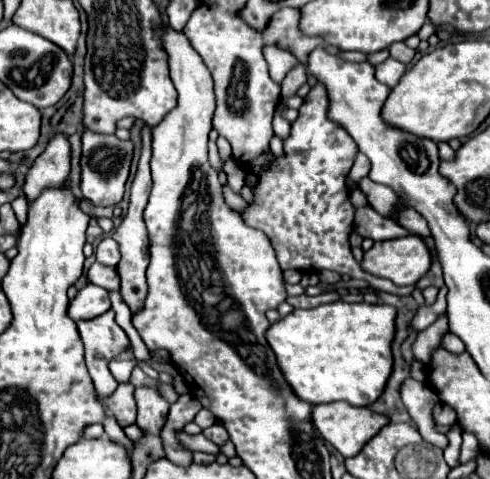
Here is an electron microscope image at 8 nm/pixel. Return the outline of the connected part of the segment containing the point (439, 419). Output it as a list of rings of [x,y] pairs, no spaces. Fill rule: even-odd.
[[[439,402],[439,404],[435,406],[435,410],[433,410],[433,418],[435,418],[435,422],[441,424],[441,426],[453,426],[453,424],[457,422],[457,412],[451,410],[451,406]]]

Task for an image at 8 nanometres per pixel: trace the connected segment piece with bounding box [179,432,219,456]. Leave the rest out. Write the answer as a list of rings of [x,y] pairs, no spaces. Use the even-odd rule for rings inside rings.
[[[181,432],[179,440],[181,440],[181,444],[183,444],[185,448],[189,448],[189,450],[193,450],[193,452],[199,450],[199,452],[209,452],[209,454],[213,454],[213,456],[219,454],[219,448],[217,448],[213,442],[209,442],[203,434],[199,434],[199,436],[187,436],[185,432]]]

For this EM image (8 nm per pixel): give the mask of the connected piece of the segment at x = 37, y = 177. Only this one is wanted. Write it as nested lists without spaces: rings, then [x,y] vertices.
[[[57,134],[45,152],[31,166],[23,194],[31,204],[47,188],[63,188],[69,178],[69,142],[63,134]]]

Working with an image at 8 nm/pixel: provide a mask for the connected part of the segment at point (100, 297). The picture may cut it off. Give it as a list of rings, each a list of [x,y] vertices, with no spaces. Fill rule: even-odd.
[[[87,284],[83,290],[79,290],[75,300],[71,302],[69,314],[75,322],[77,320],[91,320],[91,318],[101,316],[109,308],[111,308],[109,292],[105,288],[95,286],[95,284]]]

